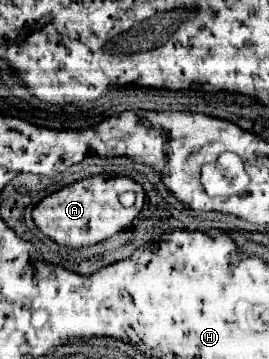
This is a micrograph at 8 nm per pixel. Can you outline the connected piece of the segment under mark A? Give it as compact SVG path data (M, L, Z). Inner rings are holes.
M95 174L81 178L73 182L67 188L61 188L57 192L47 194L33 210L33 220L39 226L39 230L53 238L59 246L71 246L71 248L81 248L89 246L95 242L101 242L119 230L125 230L133 218L141 212L145 204L145 190L139 182L129 178L127 174L119 176L107 176L107 174ZM123 192L135 192L135 204L131 208L121 208L119 198Z

